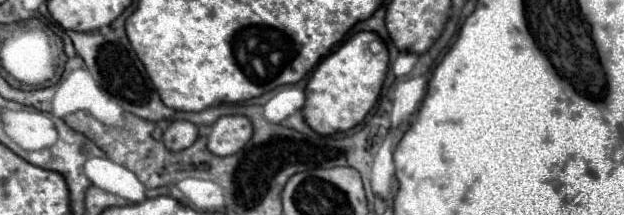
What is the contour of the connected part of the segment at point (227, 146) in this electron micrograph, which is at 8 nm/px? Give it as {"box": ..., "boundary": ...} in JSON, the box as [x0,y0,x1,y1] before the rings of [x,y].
{"box":[208,115,252,157],"boundary":[[[226,115],[212,125],[212,133],[208,135],[208,151],[218,157],[228,157],[238,153],[250,137],[252,125],[246,117]]]}

